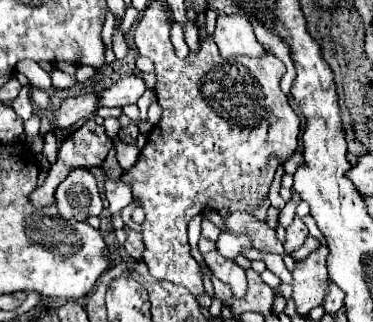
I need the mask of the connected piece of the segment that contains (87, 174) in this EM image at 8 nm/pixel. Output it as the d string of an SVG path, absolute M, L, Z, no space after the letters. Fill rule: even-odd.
M74 168L56 188L56 206L66 220L84 222L88 216L98 216L102 198L94 174L86 168Z

